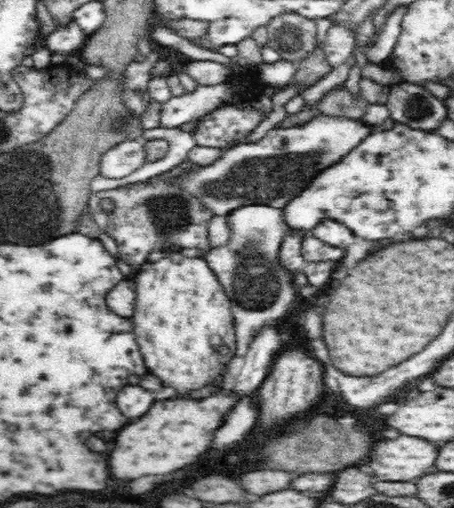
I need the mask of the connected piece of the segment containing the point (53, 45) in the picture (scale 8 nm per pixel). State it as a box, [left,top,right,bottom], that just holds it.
[43,21,88,65]

